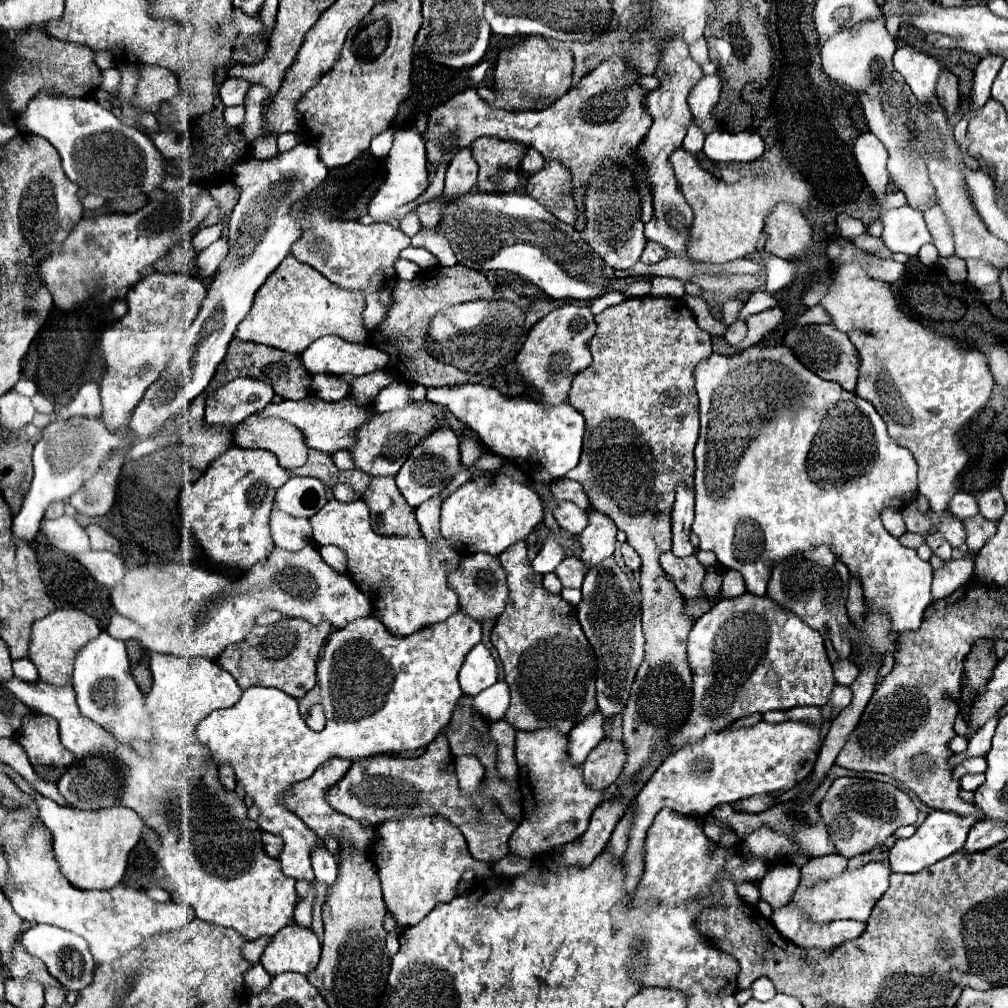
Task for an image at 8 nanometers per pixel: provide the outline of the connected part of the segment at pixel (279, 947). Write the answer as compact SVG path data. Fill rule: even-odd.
M289 924L279 930L261 956L261 966L269 976L281 972L309 974L321 956L321 944L309 928Z

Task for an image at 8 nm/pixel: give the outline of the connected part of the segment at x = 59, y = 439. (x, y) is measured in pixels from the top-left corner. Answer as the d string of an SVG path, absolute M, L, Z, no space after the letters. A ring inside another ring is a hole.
M57 420L43 430L43 436L33 450L35 474L31 488L23 498L19 514L13 518L13 534L17 538L25 538L29 542L35 538L47 506L59 500L67 502L69 496L95 474L95 456L107 452L109 440L111 448L117 448L123 436L111 436L107 428L103 428L103 420L79 420L79 424L67 424L67 420Z

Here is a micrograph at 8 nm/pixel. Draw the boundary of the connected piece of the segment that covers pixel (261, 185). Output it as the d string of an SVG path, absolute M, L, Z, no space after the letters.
M297 144L295 148L281 152L269 160L259 160L259 158L245 158L243 162L233 166L233 182L237 184L241 196L239 202L229 218L229 254L223 260L223 264L219 266L219 272L209 288L209 296L203 302L203 308L199 312L199 316L195 318L195 322L191 324L191 328L185 334L183 346L175 352L175 356L171 358L171 362L167 364L167 368L161 372L161 378L157 378L145 392L143 400L139 402L139 406L133 412L131 418L131 436L135 436L137 440L147 438L155 428L159 428L167 418L173 418L175 414L179 414L181 410L185 410L195 396L199 396L207 384L211 382L211 378L215 376L215 370L219 366L219 362L225 358L227 346L233 340L235 328L239 326L239 322L247 316L247 312L251 310L255 292L263 286L263 282L269 278L269 274L285 260L285 256L291 254L291 246L299 240L299 236L303 234L303 228L299 224L299 220L293 216L293 206L299 204L299 200L303 200L303 196L311 194L313 190L317 190L323 180L327 178L327 166L323 164L323 160L319 158L319 152L315 146L311 144Z

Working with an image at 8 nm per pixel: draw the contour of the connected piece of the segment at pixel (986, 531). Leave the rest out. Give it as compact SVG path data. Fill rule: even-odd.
M971 516L963 521L966 529L966 545L969 553L977 553L989 536L995 534L995 522L985 520L983 516Z

